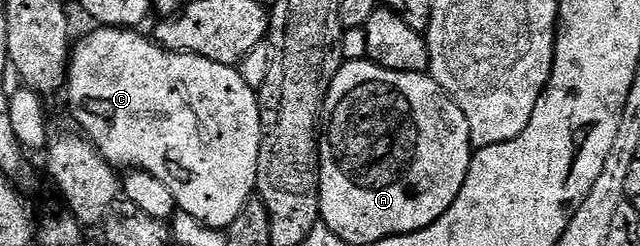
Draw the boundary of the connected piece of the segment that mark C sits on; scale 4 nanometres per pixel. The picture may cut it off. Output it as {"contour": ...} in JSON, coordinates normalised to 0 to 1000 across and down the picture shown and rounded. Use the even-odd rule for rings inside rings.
{"contour":[[[155,106],[147,118],[130,167],[116,183],[108,272],[105,280],[105,337],[102,394],[111,435],[111,472],[119,488],[122,533],[147,585],[148,606],[163,634],[181,687],[198,691],[209,675],[213,687],[239,707],[270,772],[270,805],[278,858],[295,870],[322,927],[353,935],[377,870],[377,854],[394,809],[400,776],[402,675],[405,671],[405,598],[411,573],[411,516],[405,459],[405,398],[400,362],[391,358],[383,317],[373,297],[372,272],[333,252],[319,228],[303,228],[298,211],[267,211],[244,179],[234,142],[222,146],[222,126],[203,114],[169,114]]]}

